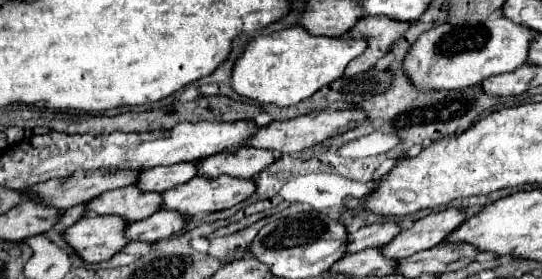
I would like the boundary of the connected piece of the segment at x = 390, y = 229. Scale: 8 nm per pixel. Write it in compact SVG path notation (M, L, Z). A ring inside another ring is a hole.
M383 221L383 223L373 223L367 227L361 227L355 233L349 233L349 245L347 253L357 253L367 247L383 247L385 243L391 243L395 235L399 235L401 227L393 221Z

